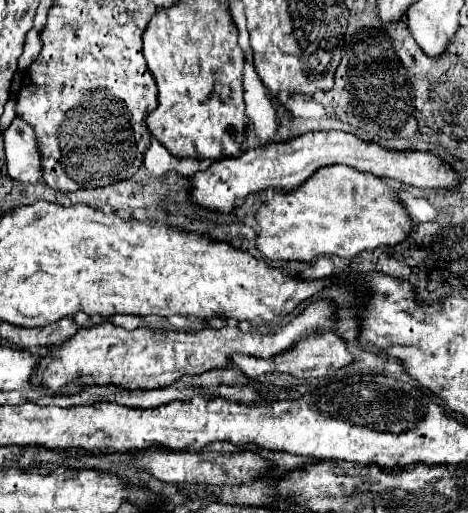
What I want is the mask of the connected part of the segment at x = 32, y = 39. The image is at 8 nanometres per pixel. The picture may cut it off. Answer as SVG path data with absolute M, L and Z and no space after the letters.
M32 28L32 30L28 32L28 36L26 36L26 46L24 46L24 52L22 52L22 56L20 56L18 70L24 72L24 70L36 60L36 56L40 54L40 50L42 50L42 42L40 42L38 30Z

